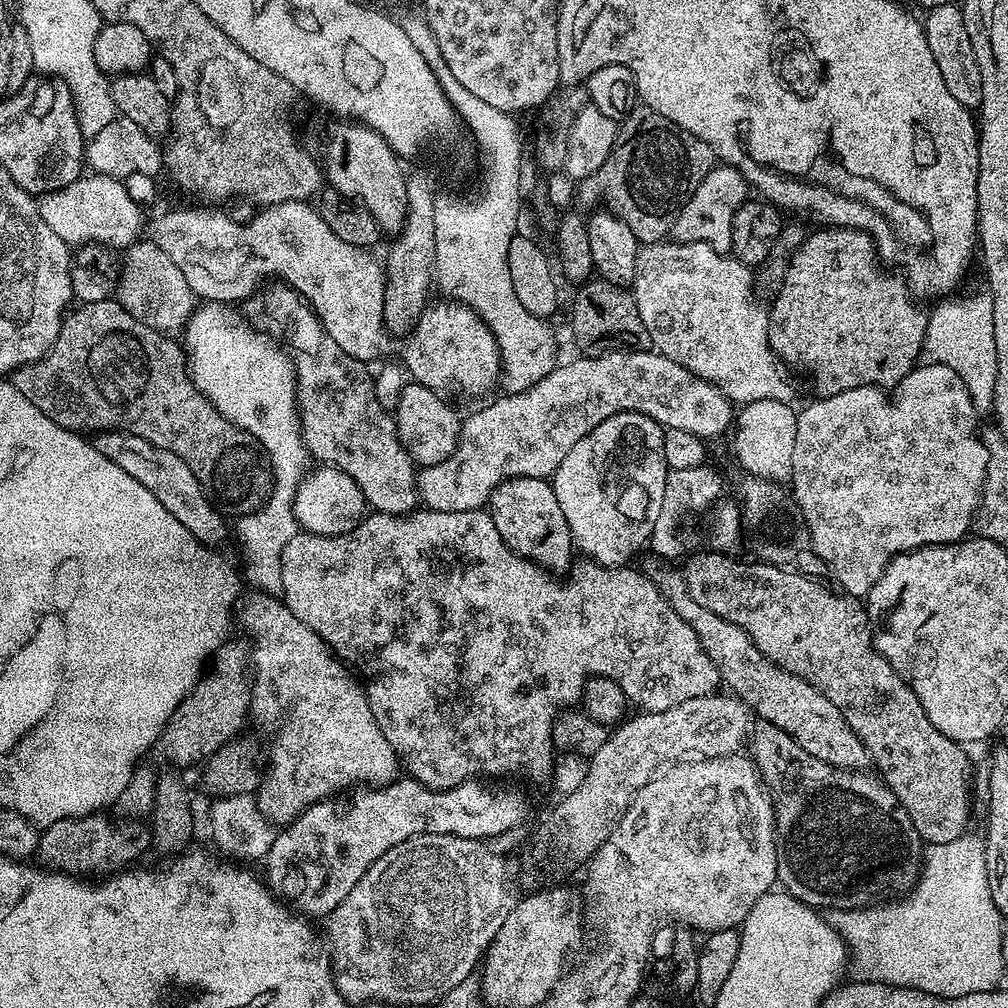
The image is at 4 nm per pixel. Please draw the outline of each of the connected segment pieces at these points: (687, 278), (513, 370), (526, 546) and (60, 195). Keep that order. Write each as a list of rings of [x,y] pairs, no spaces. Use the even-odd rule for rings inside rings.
[[[668,243],[649,244],[638,256],[641,265],[648,264],[648,269],[645,272],[643,269],[638,276],[639,283],[644,283],[638,291],[638,300],[646,309],[652,348],[694,375],[716,385],[733,405],[743,406],[759,400],[789,403],[793,399],[792,388],[784,381],[778,357],[768,343],[769,309],[765,305],[763,308],[752,293],[753,269],[731,254],[714,251],[709,244]]]
[[[500,272],[500,280],[496,284],[468,284],[472,288],[472,303],[470,308],[477,310],[484,308],[481,316],[491,329],[500,346],[500,358],[502,361],[503,380],[509,393],[524,392],[534,387],[540,380],[546,378],[557,367],[556,340],[552,337],[551,323],[548,320],[538,318],[518,302],[514,292],[514,282],[508,284],[510,276],[504,276]]]
[[[505,479],[492,492],[490,511],[494,526],[498,526],[498,534],[502,534],[502,542],[506,542],[510,551],[540,565],[549,573],[567,570],[574,553],[574,541],[566,514],[562,514],[562,506],[558,506],[558,498],[547,479]]]
[[[84,174],[70,186],[59,188],[57,192],[49,192],[38,204],[42,218],[58,238],[69,246],[101,246],[113,244],[116,248],[127,250],[137,243],[140,236],[140,227],[144,224],[144,216],[140,213],[141,205],[130,196],[125,181],[116,180],[113,176],[99,174]]]

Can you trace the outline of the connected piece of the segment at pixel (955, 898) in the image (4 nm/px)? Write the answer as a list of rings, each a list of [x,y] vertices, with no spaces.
[[[965,834],[959,836],[954,842],[934,844],[925,847],[922,852],[922,871],[920,879],[916,881],[910,895],[907,898],[897,899],[895,902],[880,902],[875,906],[865,906],[851,910],[840,910],[835,913],[834,927],[844,938],[845,945],[850,949],[851,959],[856,960],[860,968],[869,972],[871,979],[884,984],[897,984],[900,988],[916,988],[920,992],[926,992],[931,996],[965,996],[966,994],[978,994],[979,992],[991,992],[997,987],[1006,968],[1006,961],[1002,958],[1002,933],[1000,923],[1002,917],[1000,911],[992,901],[992,891],[988,885],[988,867],[984,861],[984,841],[978,835]]]

